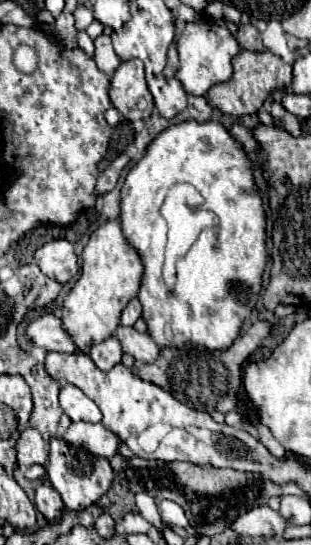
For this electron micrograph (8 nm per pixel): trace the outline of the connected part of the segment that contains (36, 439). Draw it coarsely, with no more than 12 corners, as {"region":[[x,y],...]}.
{"region":[[24,428],[16,442],[20,468],[44,466],[48,442],[36,428]]}

